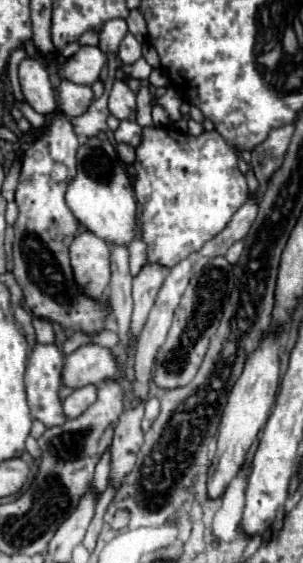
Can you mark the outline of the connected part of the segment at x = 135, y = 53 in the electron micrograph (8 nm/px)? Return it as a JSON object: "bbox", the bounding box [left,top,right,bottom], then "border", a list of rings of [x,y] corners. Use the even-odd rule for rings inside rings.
{"bbox":[118,33,142,65],"border":[[[128,33],[128,35],[122,39],[118,57],[120,57],[120,61],[126,63],[126,65],[130,65],[130,63],[134,63],[134,61],[138,61],[138,59],[142,57],[142,45],[136,41],[134,35]]]}

